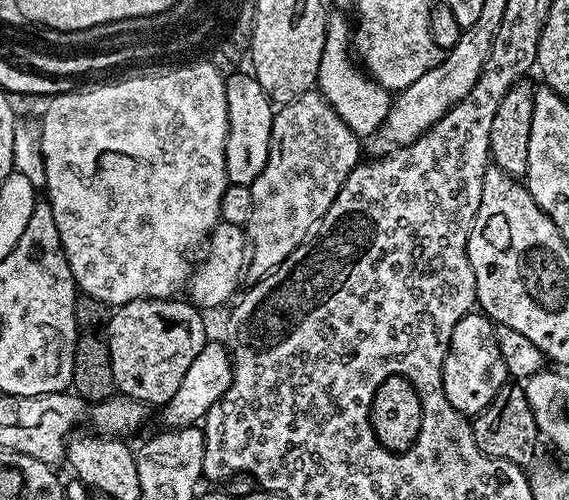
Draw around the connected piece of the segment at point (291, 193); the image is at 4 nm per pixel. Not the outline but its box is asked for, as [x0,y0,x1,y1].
[245,90,361,280]

